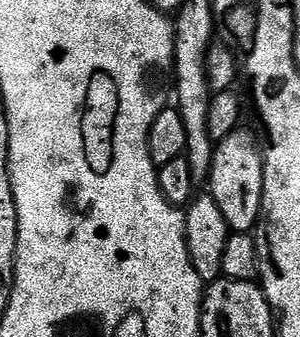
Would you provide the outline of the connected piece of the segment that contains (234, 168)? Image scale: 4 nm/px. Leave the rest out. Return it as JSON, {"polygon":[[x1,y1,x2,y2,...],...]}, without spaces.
{"polygon":[[234,131,215,145,212,153,212,173,209,174,206,181,207,191,214,198,214,202,218,202,218,210,222,210,222,218,226,218,229,229,233,233,251,233,261,219,264,202,264,158,262,148,261,145,256,145,256,140,250,133,244,131]]}

